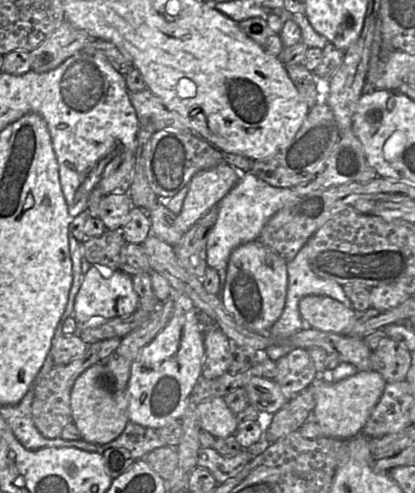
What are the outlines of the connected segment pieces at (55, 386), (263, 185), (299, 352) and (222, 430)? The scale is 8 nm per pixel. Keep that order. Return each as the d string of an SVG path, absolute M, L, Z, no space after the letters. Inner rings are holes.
M98 342L92 343L79 357L67 364L54 366L34 388L33 421L39 432L48 439L60 437L66 425L73 422L70 395L77 377L91 365L98 363Z
M253 173L241 174L240 179L229 193L218 203L217 220L208 235L206 243L207 266L217 270L221 297L226 279L227 263L231 252L241 244L258 239L266 222L286 204L297 200L300 195L290 188L269 185Z
M294 348L275 362L275 381L288 398L298 395L318 376L309 351L303 348Z
M212 397L197 404L200 427L216 438L234 435L238 430L236 414L223 397Z

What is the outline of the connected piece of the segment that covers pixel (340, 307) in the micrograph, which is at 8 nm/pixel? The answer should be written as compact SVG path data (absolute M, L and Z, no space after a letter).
M321 295L302 298L299 312L306 326L342 335L351 333L359 315L341 302Z

